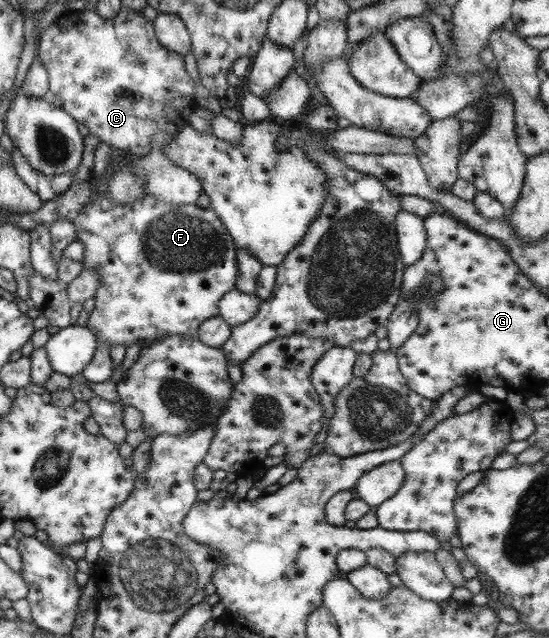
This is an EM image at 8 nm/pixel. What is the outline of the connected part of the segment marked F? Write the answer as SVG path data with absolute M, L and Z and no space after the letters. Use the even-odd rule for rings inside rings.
M115 153L102 177L94 179L91 176L83 183L72 181L66 191L53 198L58 218L73 223L76 239L84 246L83 260L80 261L82 269L95 272L100 279L99 288L92 296L93 309L84 325L95 336L96 347L91 360L80 372L83 378L94 383L109 379L109 353L113 346L127 347L137 341L145 348L152 340L167 335L195 338L200 322L218 315L217 303L223 294L234 289L238 274L236 246L210 208L195 204L177 206L161 202L150 194L129 204L117 204L108 198L106 182L122 166L123 159ZM93 184L97 188L97 199L87 203Z

